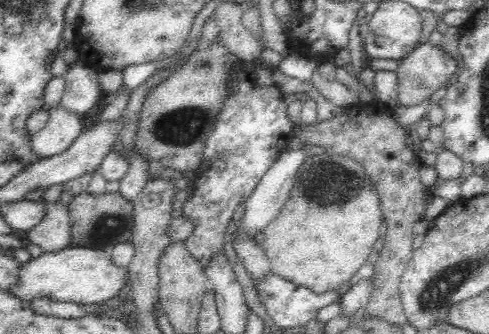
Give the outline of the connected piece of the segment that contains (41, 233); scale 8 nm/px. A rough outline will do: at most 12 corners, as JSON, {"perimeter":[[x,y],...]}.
{"perimeter":[[62,193],[44,201],[43,220],[22,235],[44,252],[72,241],[69,205]]}

